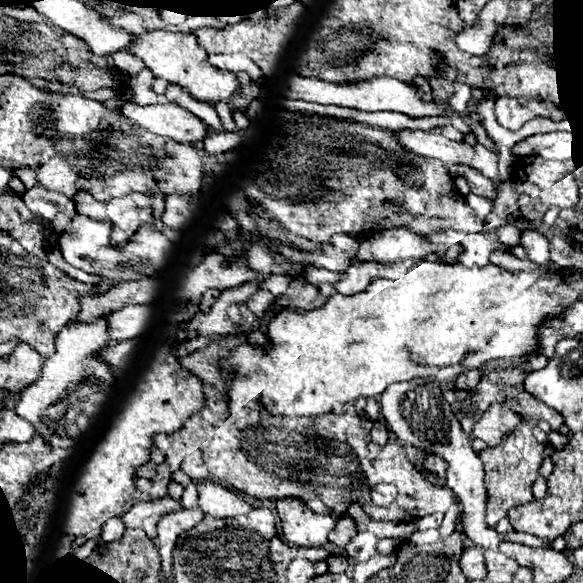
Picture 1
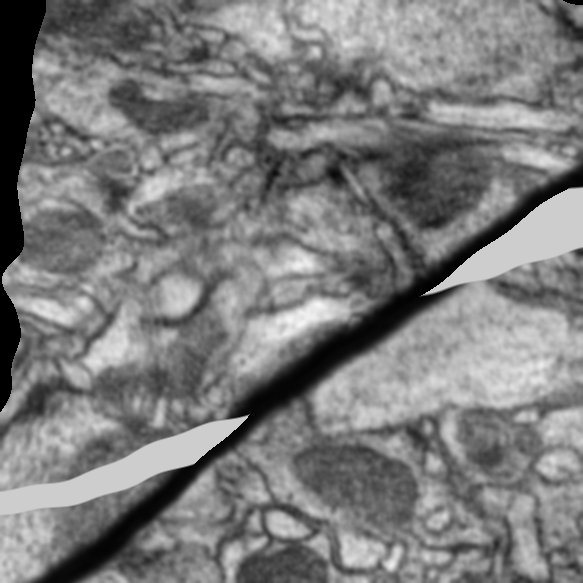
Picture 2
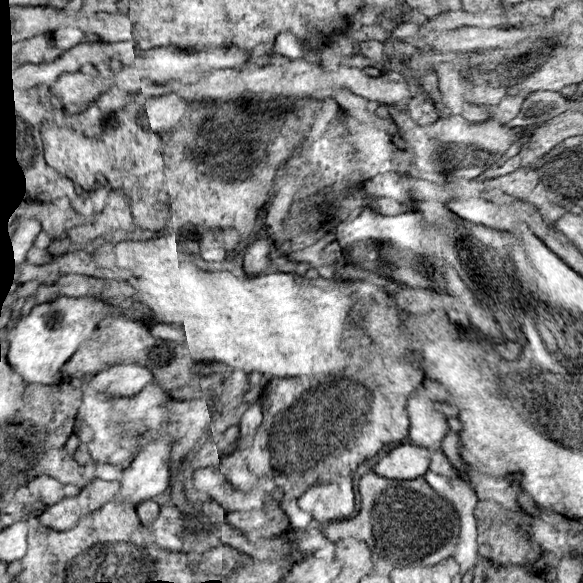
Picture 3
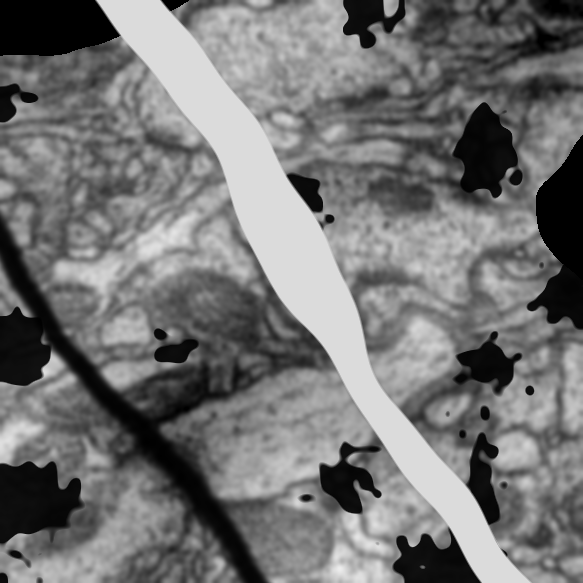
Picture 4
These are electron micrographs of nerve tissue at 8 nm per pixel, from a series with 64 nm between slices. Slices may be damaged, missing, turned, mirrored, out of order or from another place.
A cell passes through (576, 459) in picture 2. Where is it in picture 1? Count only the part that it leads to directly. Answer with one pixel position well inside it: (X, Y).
(499, 420)

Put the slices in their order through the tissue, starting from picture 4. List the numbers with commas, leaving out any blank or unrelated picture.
4, 3, 2, 1

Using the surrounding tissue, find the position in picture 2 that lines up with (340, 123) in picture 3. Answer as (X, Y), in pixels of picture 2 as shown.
(339, 187)

